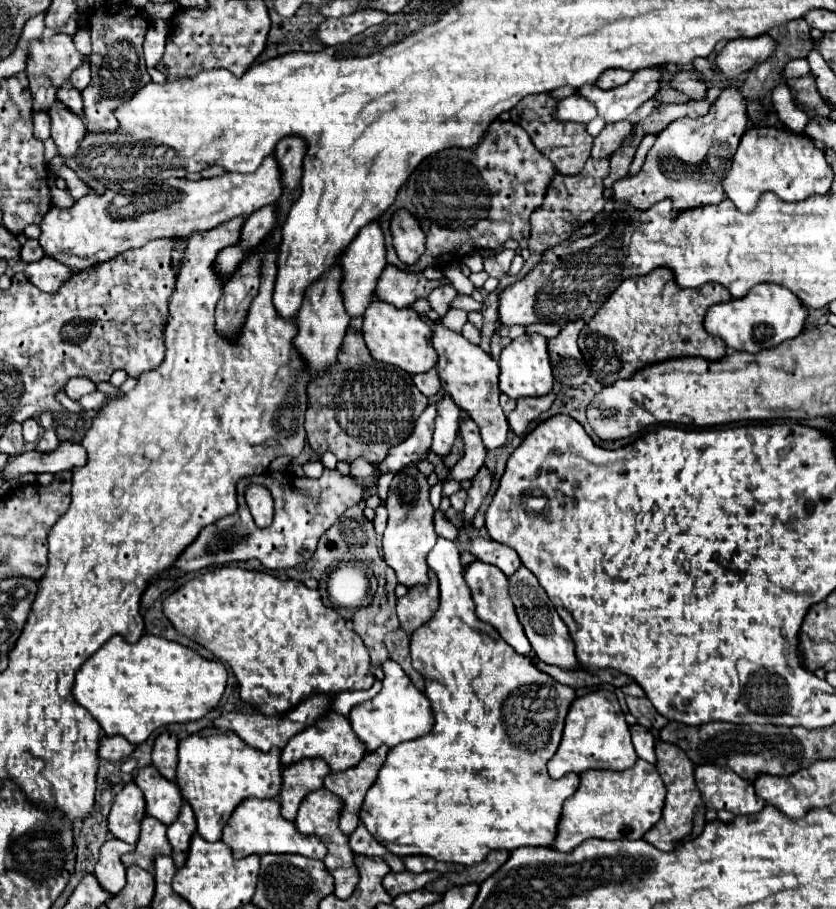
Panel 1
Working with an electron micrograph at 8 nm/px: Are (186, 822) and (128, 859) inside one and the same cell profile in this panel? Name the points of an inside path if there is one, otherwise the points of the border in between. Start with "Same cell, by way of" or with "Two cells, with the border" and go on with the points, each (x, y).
Two cells, with the border (167, 826), (166, 835), (169, 839), (170, 845), (173, 847), (171, 855)

